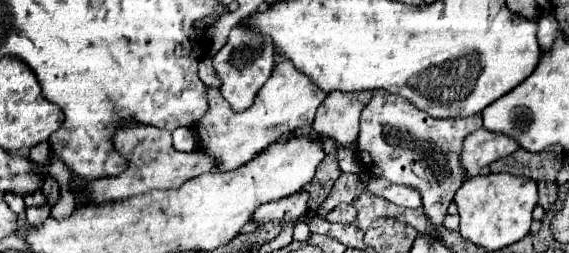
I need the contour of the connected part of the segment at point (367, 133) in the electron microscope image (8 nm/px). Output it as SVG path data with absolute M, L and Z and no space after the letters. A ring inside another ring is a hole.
M376 90L360 116L356 146L362 164L370 174L386 178L392 184L416 188L422 194L424 216L436 232L444 222L456 188L466 180L466 172L460 164L462 140L480 126L480 114L458 120L438 120L396 94Z

